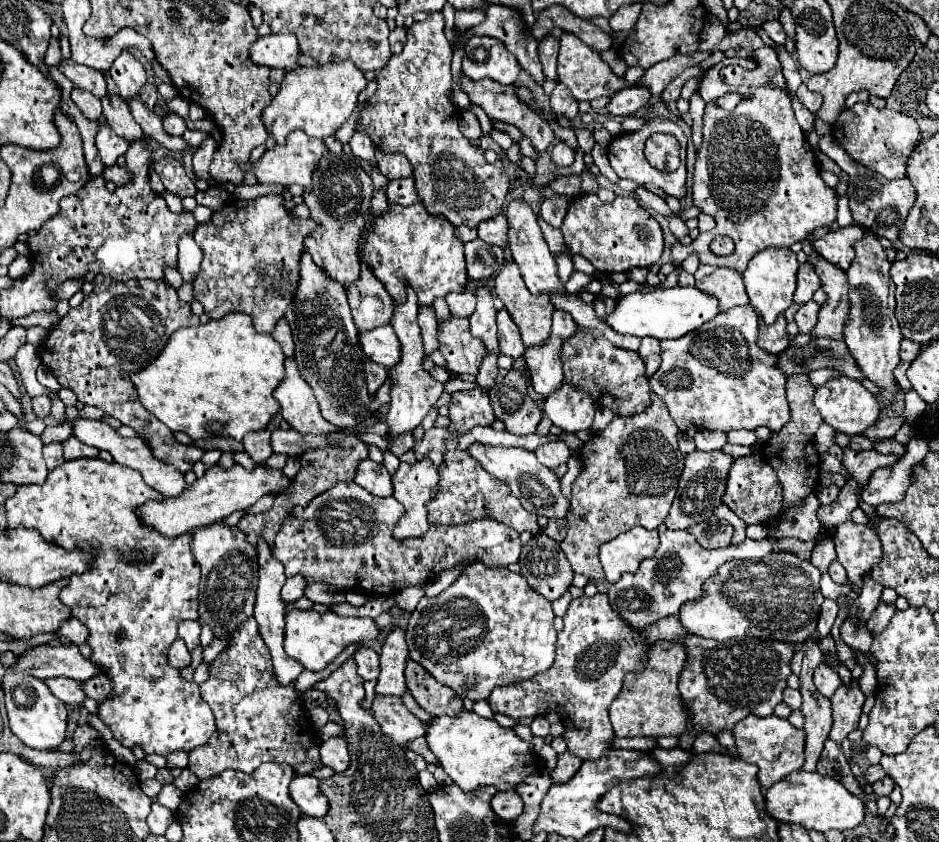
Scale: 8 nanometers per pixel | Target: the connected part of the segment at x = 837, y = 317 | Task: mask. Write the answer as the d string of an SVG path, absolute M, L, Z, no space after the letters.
M813 252L809 260L815 264L815 270L821 278L821 288L827 294L827 300L819 310L819 322L815 324L813 332L809 332L809 336L811 340L819 340L819 338L843 340L843 328L849 320L847 276L841 268L835 268L835 264L827 262L817 252Z

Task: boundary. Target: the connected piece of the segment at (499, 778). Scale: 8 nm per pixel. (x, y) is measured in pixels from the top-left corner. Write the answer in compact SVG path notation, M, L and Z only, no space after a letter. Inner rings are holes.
M463 712L455 718L435 718L425 738L443 770L467 794L485 786L493 786L497 790L515 790L517 784L521 784L527 776L537 774L543 768L541 758L529 750L529 744L521 740L513 728L503 728L495 720L481 718L475 712Z

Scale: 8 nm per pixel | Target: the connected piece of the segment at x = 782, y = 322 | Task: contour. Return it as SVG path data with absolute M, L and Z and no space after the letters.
M781 314L777 318L775 324L767 326L763 322L759 322L759 338L757 338L757 346L773 352L773 354L781 354L783 348L789 346L789 334L787 334L787 320Z

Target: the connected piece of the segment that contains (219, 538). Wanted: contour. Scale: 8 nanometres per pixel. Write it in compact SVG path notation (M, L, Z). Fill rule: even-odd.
M223 522L201 526L193 530L195 560L201 566L199 588L199 622L207 624L221 640L229 640L231 634L253 616L255 590L257 590L257 552L247 544L245 536L237 528L229 528Z

